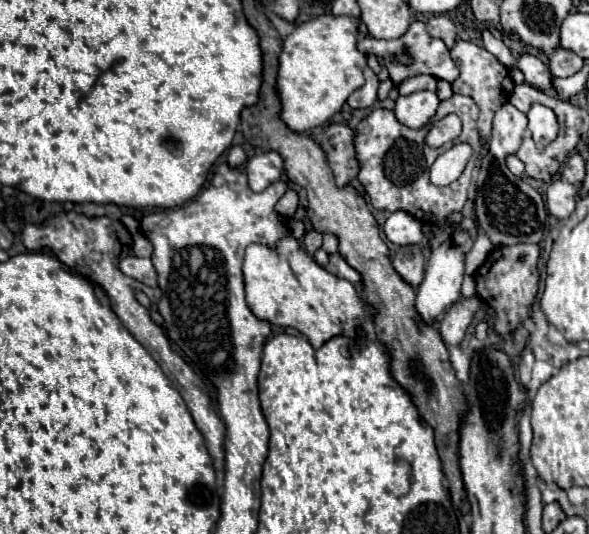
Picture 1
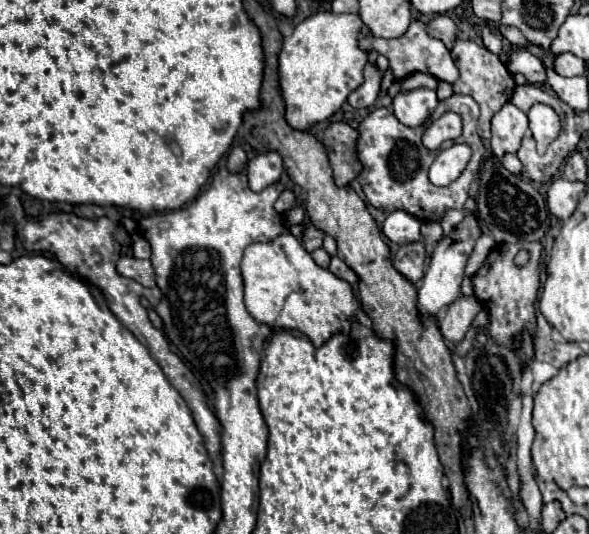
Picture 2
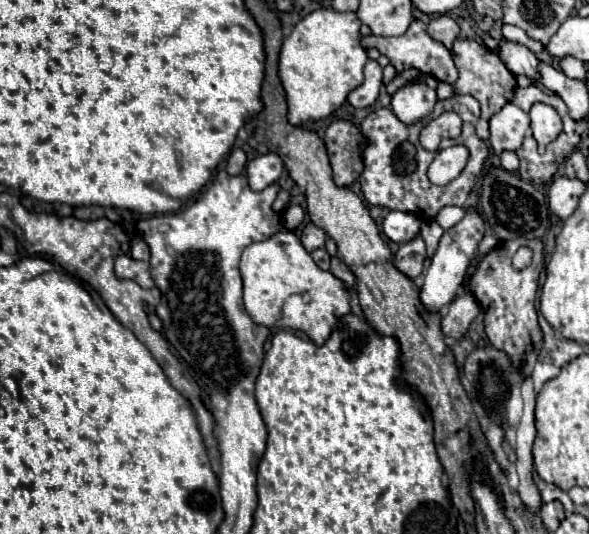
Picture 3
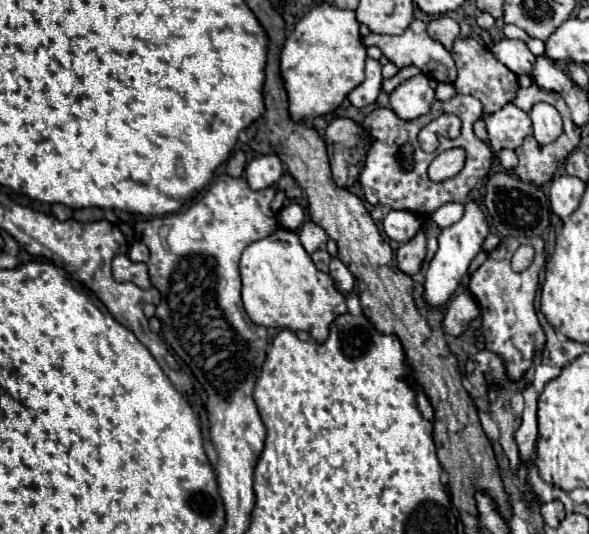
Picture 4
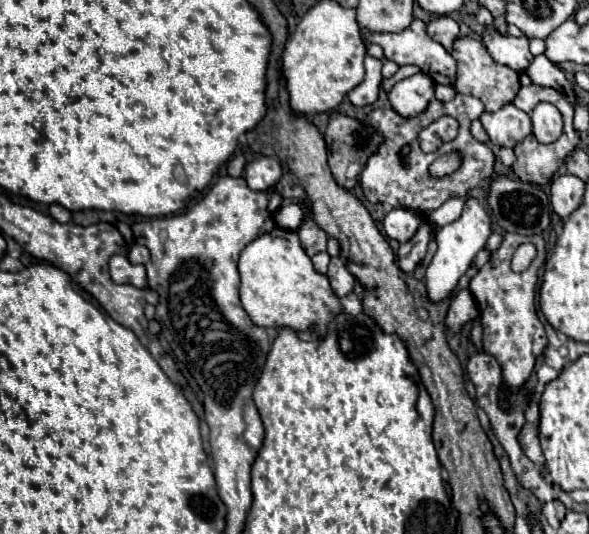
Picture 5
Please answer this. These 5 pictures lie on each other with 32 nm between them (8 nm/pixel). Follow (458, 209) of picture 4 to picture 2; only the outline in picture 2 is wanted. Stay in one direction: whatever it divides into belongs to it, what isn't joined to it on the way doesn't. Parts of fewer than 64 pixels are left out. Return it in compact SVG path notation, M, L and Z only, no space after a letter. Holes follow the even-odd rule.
M456 208L446 210L444 216L440 218L440 226L444 228L444 234L448 234L456 224L460 224L462 218L464 218L464 212L462 212L462 210L456 210Z

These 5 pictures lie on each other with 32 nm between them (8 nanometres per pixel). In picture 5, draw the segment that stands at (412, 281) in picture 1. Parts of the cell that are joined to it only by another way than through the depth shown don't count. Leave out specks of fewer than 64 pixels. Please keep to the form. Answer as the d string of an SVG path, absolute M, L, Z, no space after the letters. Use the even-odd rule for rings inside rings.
M428 222L420 224L418 232L408 242L400 244L400 250L398 250L398 266L404 272L414 272L414 268L426 256L426 250L428 250L428 244L432 242L432 238L434 238L432 224L428 224Z

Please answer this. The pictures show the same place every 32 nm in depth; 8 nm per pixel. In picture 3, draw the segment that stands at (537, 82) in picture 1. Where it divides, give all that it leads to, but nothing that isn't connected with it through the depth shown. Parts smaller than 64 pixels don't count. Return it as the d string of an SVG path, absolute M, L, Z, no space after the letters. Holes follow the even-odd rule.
M502 40L496 48L496 54L506 64L506 68L514 74L524 74L532 82L538 80L538 58L522 44Z

